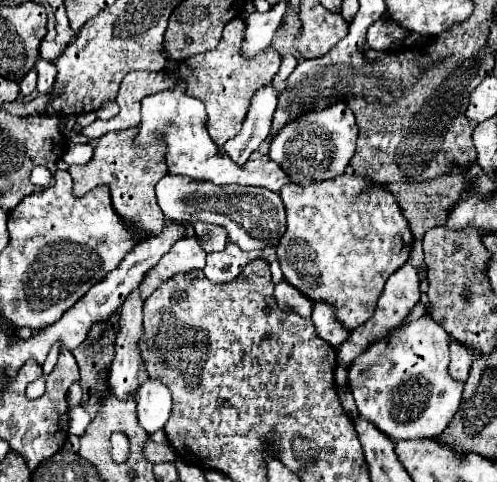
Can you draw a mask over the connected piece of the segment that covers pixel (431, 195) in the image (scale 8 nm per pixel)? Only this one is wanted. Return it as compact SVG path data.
M446 175L446 179L432 179L420 185L408 185L408 183L384 185L384 189L390 191L398 201L404 217L408 219L408 227L416 239L422 239L424 233L430 231L432 227L446 223L446 209L450 209L462 197L462 187L466 187L464 175Z

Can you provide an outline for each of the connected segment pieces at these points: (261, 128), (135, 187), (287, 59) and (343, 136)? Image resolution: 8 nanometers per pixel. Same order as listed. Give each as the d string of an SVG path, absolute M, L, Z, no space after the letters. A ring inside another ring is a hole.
M274 83L260 87L250 99L246 119L242 123L242 131L222 145L226 155L238 165L246 163L248 157L262 145L262 141L270 133L270 119L276 107L276 89Z
M122 129L102 135L94 147L94 157L90 159L90 163L82 167L70 167L68 171L74 179L74 195L86 195L86 191L94 189L96 185L108 185L112 205L118 211L118 215L126 217L126 221L146 231L146 235L158 235L164 225L164 215L162 209L154 205L154 185L168 173L164 163L164 151L160 145L136 149L136 133L136 129Z
M284 55L282 57L282 65L280 65L280 71L278 71L278 77L280 79L288 79L288 75L296 69L298 61L294 59L294 55Z
M338 103L326 111L302 115L302 119L290 123L286 131L280 131L274 141L270 141L268 157L284 169L290 183L312 185L312 181L320 183L346 173L346 167L356 151L356 139L358 127L354 113L346 107L346 103Z

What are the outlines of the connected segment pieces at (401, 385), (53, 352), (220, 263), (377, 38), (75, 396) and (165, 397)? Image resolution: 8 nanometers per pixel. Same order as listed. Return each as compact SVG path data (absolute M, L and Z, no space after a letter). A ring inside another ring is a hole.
M428 315L412 321L402 331L390 331L384 339L376 341L368 351L364 351L356 361L350 363L350 391L358 405L358 413L372 421L382 433L392 439L416 439L416 437L438 437L454 413L460 407L464 383L448 375L450 363L449 335L434 323Z
M56 343L48 353L46 360L42 365L43 375L47 376L52 372L57 363L59 354L59 343Z
M228 243L224 251L220 253L208 253L206 257L206 267L204 267L204 273L210 281L214 283L224 283L224 281L230 281L230 279L236 279L240 275L240 271L244 269L244 265L256 257L264 257L262 253L258 251L240 251L238 245L234 243Z
M374 21L368 29L368 45L376 51L388 51L394 41L402 41L406 37L406 31L396 25L394 21Z
M76 381L70 387L67 395L67 402L70 409L81 404L82 394L83 392L79 381Z
M148 379L138 389L136 405L138 405L140 425L146 429L146 433L154 433L154 431L162 429L168 421L170 405L172 405L170 391L164 383Z

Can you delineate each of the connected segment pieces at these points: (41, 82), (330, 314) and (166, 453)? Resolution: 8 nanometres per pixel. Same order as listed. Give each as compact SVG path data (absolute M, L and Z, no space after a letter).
M38 57L36 61L36 71L38 71L38 91L44 95L50 91L52 83L54 83L54 75L56 75L56 67L52 61L46 61L42 57Z
M326 301L314 303L312 321L314 321L314 327L316 327L318 335L322 339L326 339L330 345L340 345L340 343L344 343L350 337L348 327L344 327L338 321L336 311L334 311L334 305L330 305Z
M148 441L148 445L146 445L146 459L154 461L154 463L164 463L164 461L176 461L178 455L174 453L174 449L168 443L156 445L156 443Z

